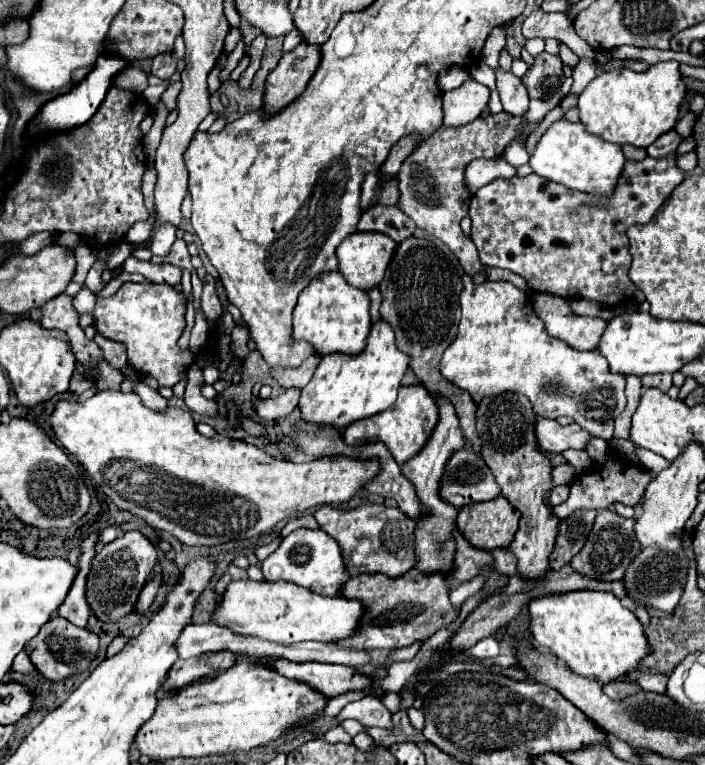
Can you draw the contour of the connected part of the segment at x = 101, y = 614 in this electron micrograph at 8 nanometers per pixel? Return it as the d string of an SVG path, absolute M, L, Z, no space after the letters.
M127 531L119 539L103 545L101 553L91 563L87 577L87 601L91 611L103 621L117 621L127 615L137 601L137 595L149 579L153 565L157 563L157 549L141 531Z

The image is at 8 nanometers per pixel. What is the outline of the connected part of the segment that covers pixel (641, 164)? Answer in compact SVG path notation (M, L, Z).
M671 153L663 159L653 159L653 157L645 157L643 161L625 161L625 169L623 169L623 177L619 177L619 185L615 187L615 197L611 197L611 201L599 201L599 197L587 197L587 193L579 193L577 189L567 189L565 185L547 181L535 173L527 175L527 177L511 177L511 179L493 179L491 183L487 183L485 187L481 187L469 205L469 217L473 221L471 225L471 239L479 249L479 259L485 267L499 267L499 269L509 269L521 277L527 279L529 287L537 293L549 293L549 295L559 295L563 299L589 299L589 301L597 301L597 303L605 303L605 305L619 305L625 303L633 297L635 285L633 281L627 277L629 271L629 263L631 263L631 255L629 255L629 239L625 237L625 231L635 225L635 223L647 223L651 221L651 217L655 215L655 211L661 207L661 203L669 197L669 193L685 179L685 171L679 169L677 165L677 155Z

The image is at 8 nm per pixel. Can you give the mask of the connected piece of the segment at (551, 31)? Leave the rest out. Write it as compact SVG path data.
M541 9L533 11L523 23L523 35L525 39L553 37L563 41L577 57L595 57L591 47L575 33L573 21L561 13L545 13Z

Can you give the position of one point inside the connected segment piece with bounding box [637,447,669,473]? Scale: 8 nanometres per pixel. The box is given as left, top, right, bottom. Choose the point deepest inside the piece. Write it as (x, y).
(656, 463)

